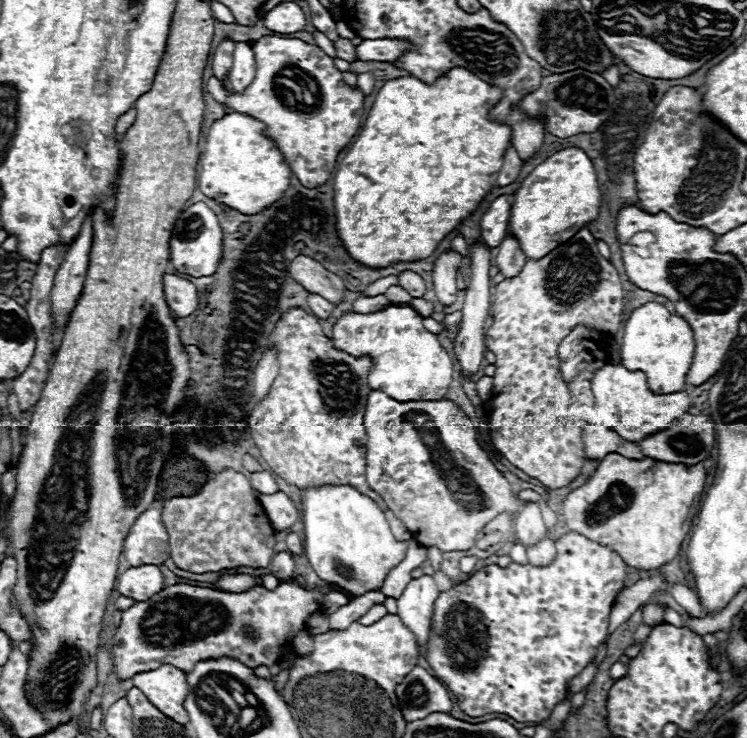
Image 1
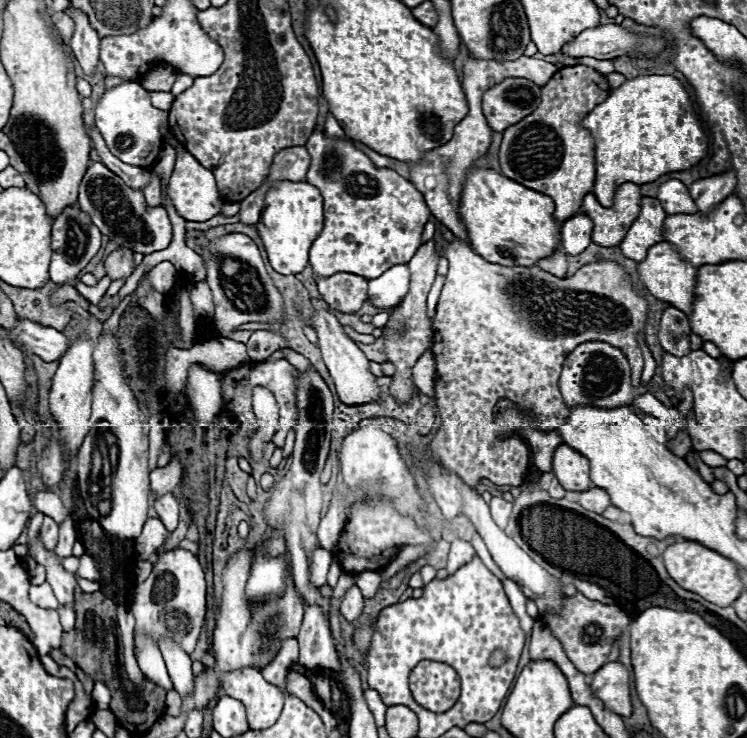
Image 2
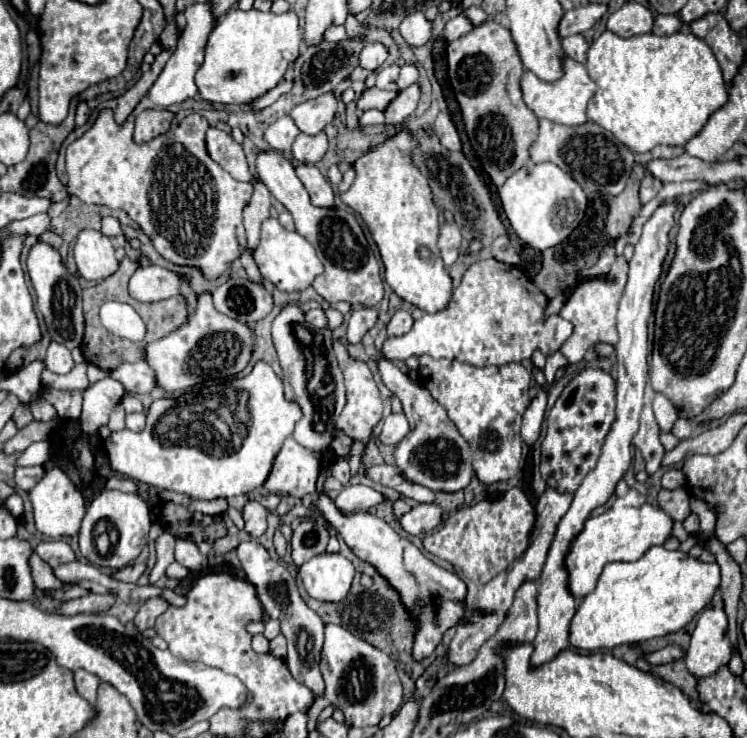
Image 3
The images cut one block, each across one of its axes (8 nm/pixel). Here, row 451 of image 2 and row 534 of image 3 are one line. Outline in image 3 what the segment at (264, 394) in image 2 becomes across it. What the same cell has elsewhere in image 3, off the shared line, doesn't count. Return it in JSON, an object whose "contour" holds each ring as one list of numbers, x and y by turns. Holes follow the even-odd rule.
{"contour":[[250,500,250,502,244,506,242,514,244,514,244,522,246,522,246,528,244,528,244,530,246,530,252,538,258,538,258,536,262,536,262,534,266,532,266,516,268,516,268,510,266,510,260,502]]}

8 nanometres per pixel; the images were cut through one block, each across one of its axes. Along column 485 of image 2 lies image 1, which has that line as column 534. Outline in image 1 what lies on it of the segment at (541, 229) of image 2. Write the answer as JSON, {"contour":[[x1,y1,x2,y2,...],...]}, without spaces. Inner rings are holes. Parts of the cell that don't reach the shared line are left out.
{"contour":[[564,148,538,164,512,196,508,234,520,240,520,248,528,260,538,260,556,246,572,238,600,214,602,194,596,180,596,170,588,154,580,148]]}

